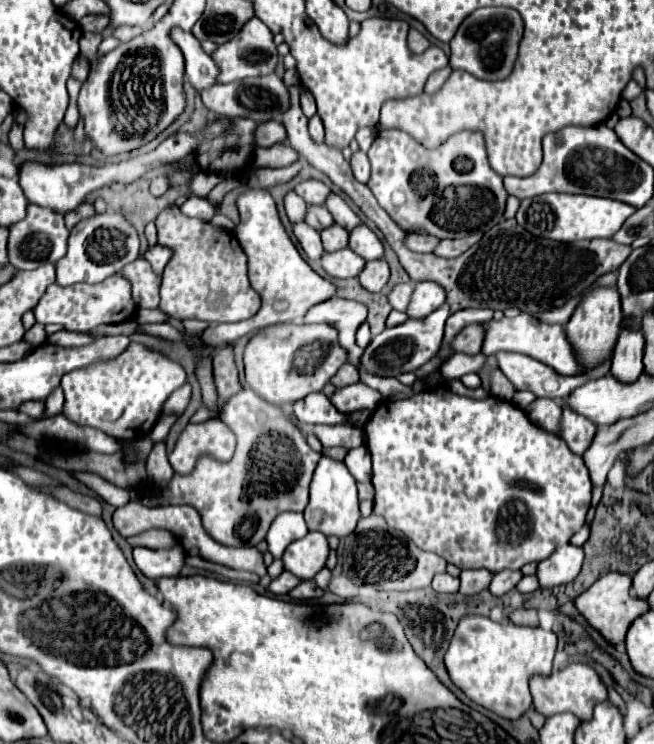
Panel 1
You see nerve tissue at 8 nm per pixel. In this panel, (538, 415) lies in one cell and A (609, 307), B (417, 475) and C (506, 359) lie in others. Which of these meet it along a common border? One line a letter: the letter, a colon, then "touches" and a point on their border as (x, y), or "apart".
A: apart
B: touches (539, 426)
C: touches (550, 398)

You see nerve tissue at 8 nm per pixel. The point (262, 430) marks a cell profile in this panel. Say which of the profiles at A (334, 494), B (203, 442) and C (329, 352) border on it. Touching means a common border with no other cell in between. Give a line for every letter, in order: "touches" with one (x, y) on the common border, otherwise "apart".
A: touches (310, 483)
B: touches (211, 454)
C: touches (263, 398)

